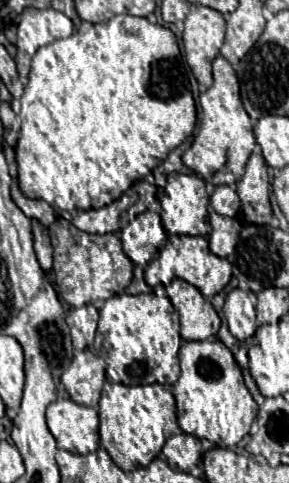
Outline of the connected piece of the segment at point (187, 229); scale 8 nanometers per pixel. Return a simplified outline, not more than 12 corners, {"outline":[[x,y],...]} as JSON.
{"outline":[[195,173],[168,174],[162,224],[208,236],[210,196]]}

